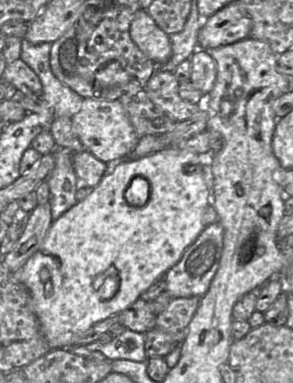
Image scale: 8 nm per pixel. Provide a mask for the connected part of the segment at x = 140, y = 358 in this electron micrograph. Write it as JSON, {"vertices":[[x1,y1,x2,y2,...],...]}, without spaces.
{"vertices":[[126,329,118,338,113,338,109,344,98,342,87,345,73,346,69,350,79,356,87,357,92,352,100,352,109,361,118,359,135,362,146,362,145,333,133,332]]}

